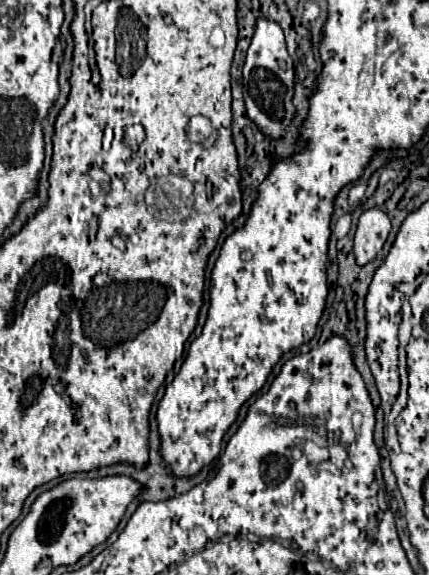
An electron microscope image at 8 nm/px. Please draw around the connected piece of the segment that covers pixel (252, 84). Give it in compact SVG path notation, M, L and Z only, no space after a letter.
M259 17L255 21L255 33L251 39L251 45L245 55L245 67L243 67L243 97L247 105L249 117L259 125L259 129L269 137L283 137L285 127L291 123L295 115L295 107L291 103L293 99L293 61L285 47L283 29L279 23Z

